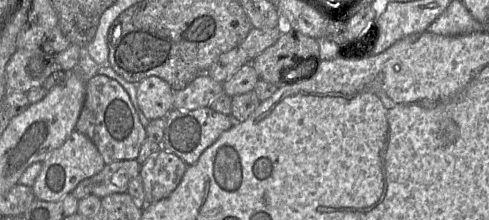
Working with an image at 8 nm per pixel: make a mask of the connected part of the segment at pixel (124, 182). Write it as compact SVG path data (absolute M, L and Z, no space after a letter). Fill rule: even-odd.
M137 159L106 164L99 173L90 178L91 194L103 198L114 193L127 192L130 181L139 175L140 168Z

